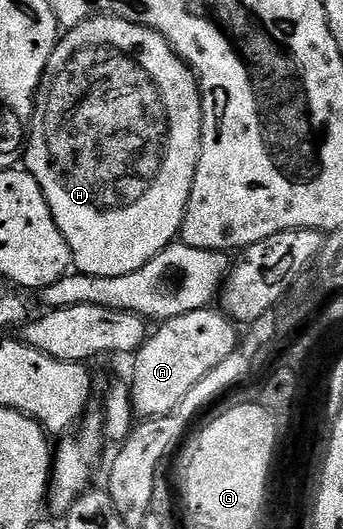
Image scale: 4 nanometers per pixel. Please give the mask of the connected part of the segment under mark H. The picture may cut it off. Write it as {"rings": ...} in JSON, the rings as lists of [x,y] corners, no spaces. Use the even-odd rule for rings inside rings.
{"rings":[[[98,16],[87,19],[74,30],[65,30],[58,37],[57,47],[41,78],[41,87],[37,90],[33,121],[29,123],[27,141],[23,147],[23,166],[31,176],[35,176],[35,180],[39,180],[39,188],[43,188],[43,196],[51,208],[51,216],[55,216],[55,224],[59,232],[63,232],[69,245],[76,273],[91,276],[127,276],[143,268],[143,264],[159,256],[163,248],[175,241],[181,233],[185,209],[189,207],[191,188],[199,164],[202,132],[203,108],[197,75],[190,70],[189,63],[173,51],[173,46],[159,32],[122,18]]]}

